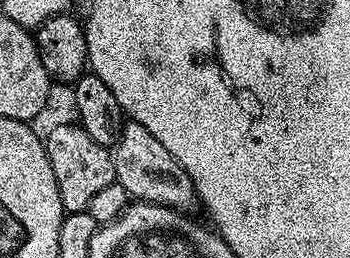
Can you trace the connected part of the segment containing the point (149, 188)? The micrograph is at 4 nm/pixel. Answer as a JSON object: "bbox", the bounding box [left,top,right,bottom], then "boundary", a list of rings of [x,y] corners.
{"bbox":[111,121,198,212],"boundary":[[[126,121],[121,139],[112,147],[111,153],[117,173],[115,181],[129,193],[130,199],[151,202],[154,206],[169,206],[182,212],[192,211],[193,202],[195,206],[198,197],[197,191],[193,189],[191,176],[187,176],[187,172],[173,159],[171,152],[167,152],[167,148],[163,148],[163,144],[159,144],[159,140],[155,140],[155,136],[151,136],[151,132],[143,128],[143,124]]]}

